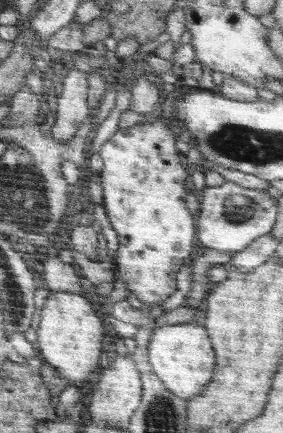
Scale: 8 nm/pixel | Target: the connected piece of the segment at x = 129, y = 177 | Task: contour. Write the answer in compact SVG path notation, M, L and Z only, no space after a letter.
M163 120L153 124L141 122L123 131L117 129L99 151L104 164L100 174L103 205L119 239L119 249L114 253L116 270L119 271L119 278L127 285L130 292L128 296L135 294L141 304L147 307L160 306L177 291L177 266L183 262L183 258L189 256L195 242L195 222L185 206L187 170L181 166L179 152L175 148L175 134L171 130L171 124Z

